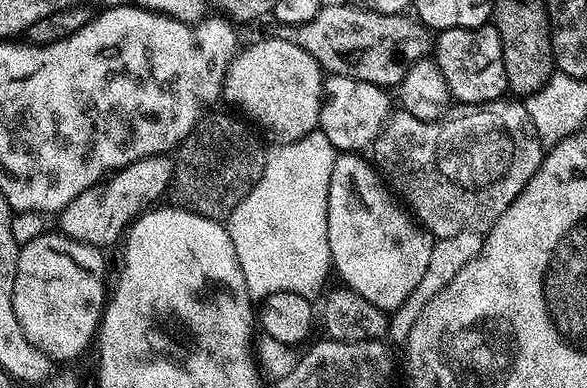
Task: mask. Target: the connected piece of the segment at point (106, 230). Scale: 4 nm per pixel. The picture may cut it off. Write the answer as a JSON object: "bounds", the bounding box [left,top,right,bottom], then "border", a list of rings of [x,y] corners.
{"bounds":[58,155,176,247],"border":[[[168,155],[147,157],[130,163],[125,169],[118,169],[103,183],[82,191],[65,209],[58,214],[59,232],[87,245],[105,247],[123,238],[127,228],[141,212],[155,206],[164,192],[173,188],[176,167]]]}

